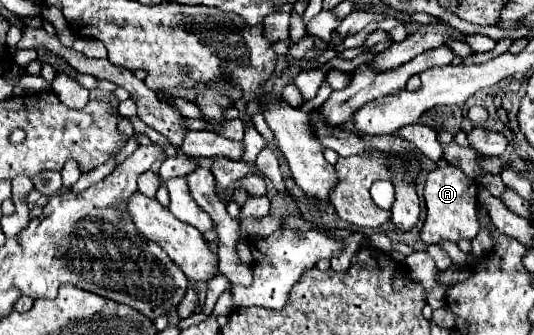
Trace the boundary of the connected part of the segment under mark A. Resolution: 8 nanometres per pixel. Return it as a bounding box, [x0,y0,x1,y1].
[420,165,478,245]

